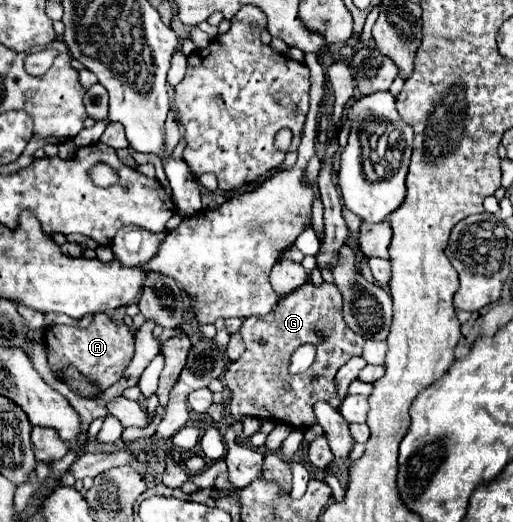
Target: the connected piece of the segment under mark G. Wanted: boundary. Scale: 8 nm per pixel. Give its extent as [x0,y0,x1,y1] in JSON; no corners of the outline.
[224,283,364,429]

